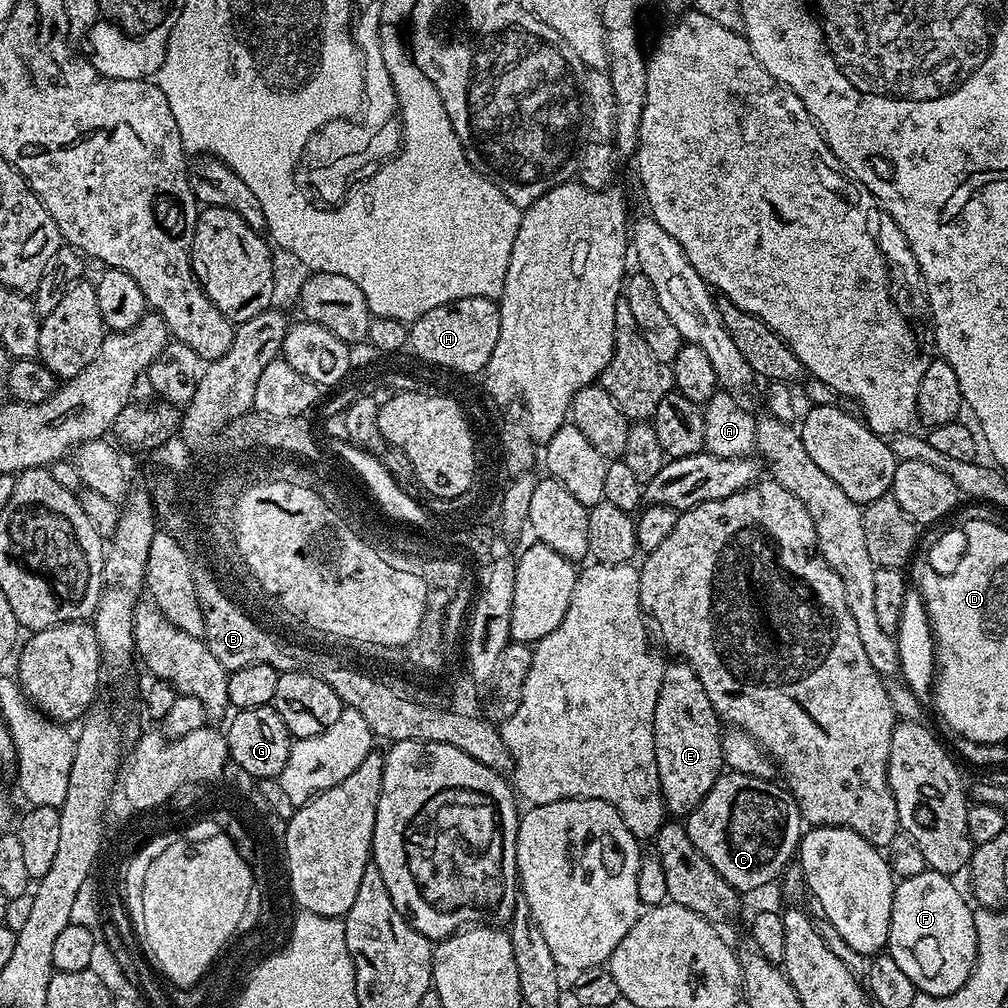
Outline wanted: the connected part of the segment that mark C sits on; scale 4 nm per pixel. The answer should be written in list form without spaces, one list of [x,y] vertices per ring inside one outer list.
[[[725,771],[714,782],[714,786],[710,786],[706,798],[702,798],[700,805],[686,817],[690,842],[694,842],[706,862],[710,862],[710,866],[714,866],[714,870],[718,870],[718,874],[722,874],[722,878],[726,878],[726,882],[730,882],[730,886],[741,894],[766,887],[776,875],[777,879],[793,863],[800,847],[800,807],[787,787],[777,784],[750,774]]]

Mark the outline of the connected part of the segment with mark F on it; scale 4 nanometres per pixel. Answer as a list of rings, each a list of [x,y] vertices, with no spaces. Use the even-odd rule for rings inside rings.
[[[926,871],[922,874],[914,874],[914,878],[906,878],[900,880],[895,885],[892,893],[892,913],[890,914],[890,930],[888,931],[888,942],[886,951],[894,958],[894,962],[898,962],[906,975],[910,977],[910,982],[914,982],[917,993],[925,996],[945,996],[946,994],[954,994],[954,990],[958,990],[966,982],[966,978],[970,978],[973,966],[976,965],[976,951],[978,950],[978,938],[976,937],[976,927],[974,926],[974,908],[964,901],[964,896],[958,889],[952,885],[953,877],[943,872]]]

